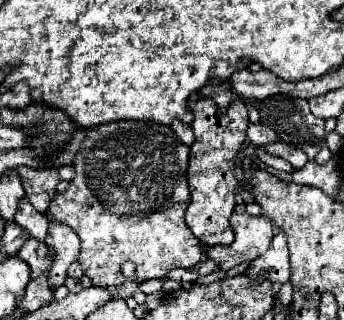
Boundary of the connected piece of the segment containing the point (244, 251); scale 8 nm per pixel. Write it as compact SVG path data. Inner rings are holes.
M233 214L233 232L235 240L229 246L211 246L207 248L207 258L217 262L221 270L229 270L241 262L251 262L261 256L273 238L273 224L265 216Z

